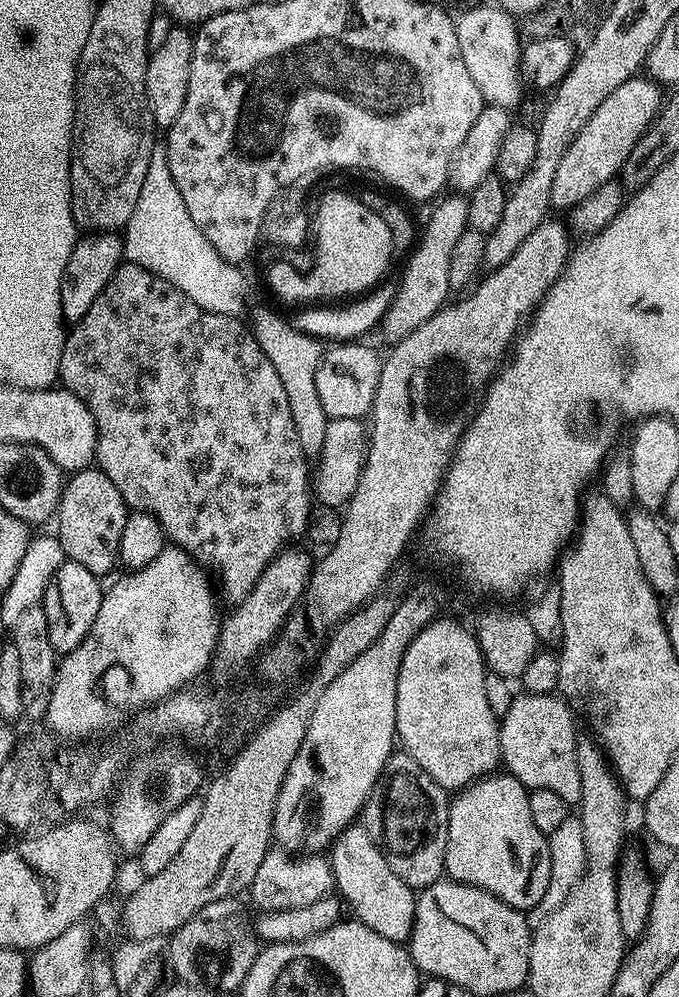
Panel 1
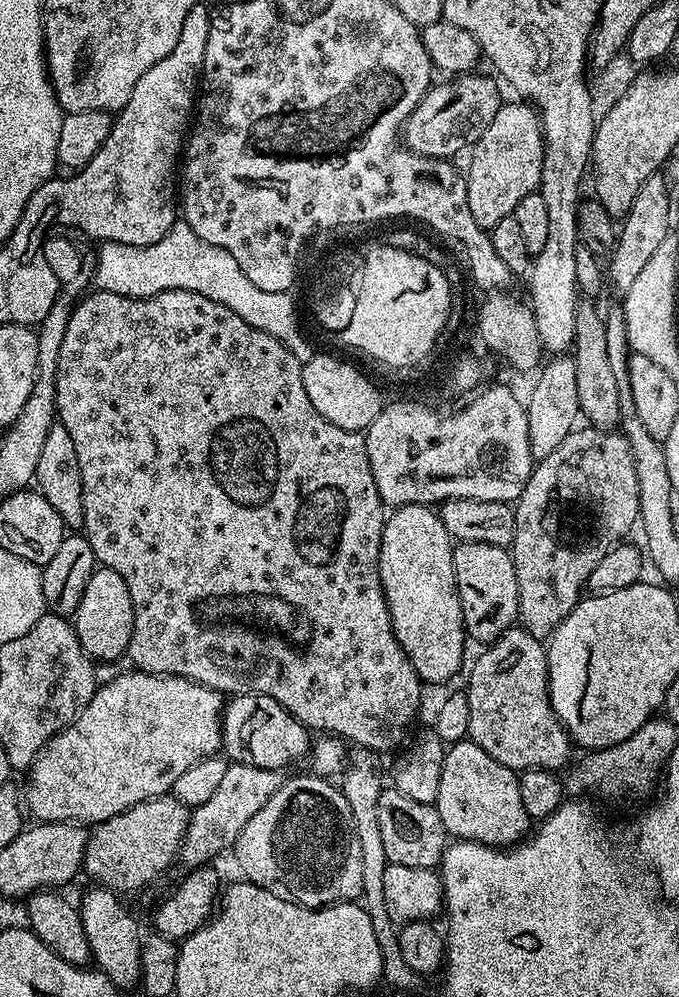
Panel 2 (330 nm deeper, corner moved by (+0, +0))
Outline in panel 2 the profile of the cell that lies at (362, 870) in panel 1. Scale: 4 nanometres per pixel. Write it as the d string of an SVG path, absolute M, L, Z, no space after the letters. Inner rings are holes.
M236 694L225 703L222 713L222 752L225 757L242 764L253 764L266 770L284 770L287 764L309 755L314 743L313 733L290 710L283 708L274 698L255 694Z

